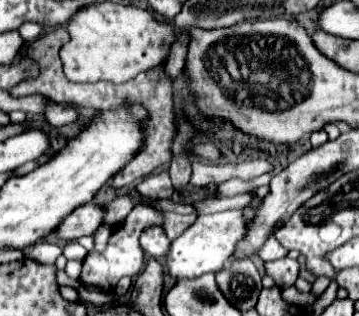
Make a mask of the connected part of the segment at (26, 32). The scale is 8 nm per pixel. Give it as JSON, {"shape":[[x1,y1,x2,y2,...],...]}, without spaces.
{"shape":[[24,23,19,29,18,29,21,37,23,40,27,43,34,41,37,39,42,32,41,25,38,25,37,23]]}

